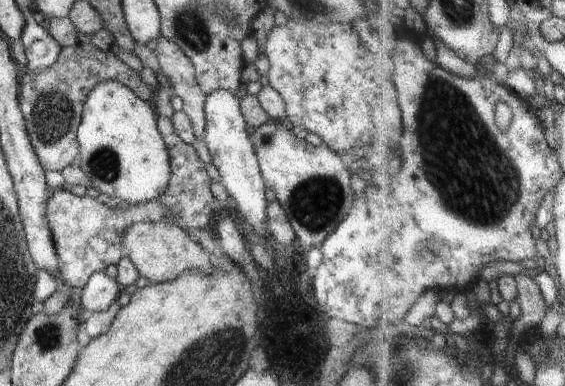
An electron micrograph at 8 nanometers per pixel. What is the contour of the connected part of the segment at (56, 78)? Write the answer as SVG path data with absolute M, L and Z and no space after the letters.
M77 42L61 48L57 60L44 71L33 74L27 69L19 85L19 108L34 151L45 170L61 171L71 166L80 151L77 129L89 91L104 80L114 80L129 87L140 99L152 103L155 91L142 82L140 73L118 58L113 49L100 50L92 44Z

